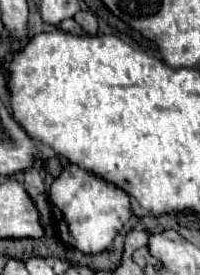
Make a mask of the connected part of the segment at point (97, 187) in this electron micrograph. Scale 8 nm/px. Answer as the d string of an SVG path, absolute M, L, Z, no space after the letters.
M75 164L63 168L61 176L51 186L49 198L53 206L53 222L61 242L81 250L83 254L99 254L107 250L113 244L117 232L133 214L129 194L125 190L77 168Z

